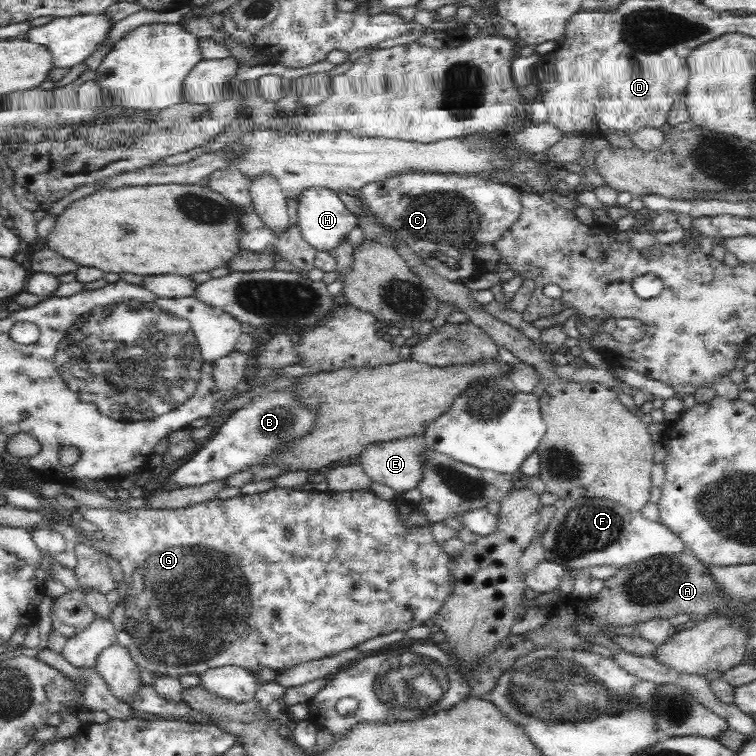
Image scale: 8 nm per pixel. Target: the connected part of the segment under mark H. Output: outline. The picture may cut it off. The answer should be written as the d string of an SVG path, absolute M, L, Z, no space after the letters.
M309 186L308 189L304 189L301 192L297 201L298 229L303 239L317 251L329 251L341 241L342 237L346 237L346 234L354 226L358 225L354 215L344 207L335 191L329 188Z

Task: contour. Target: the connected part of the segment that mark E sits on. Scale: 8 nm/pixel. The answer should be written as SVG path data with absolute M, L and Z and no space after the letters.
M421 436L374 443L366 446L364 452L358 455L358 464L370 479L370 483L388 486L399 495L417 488L418 482L422 480L422 454L428 449L429 444L424 443Z

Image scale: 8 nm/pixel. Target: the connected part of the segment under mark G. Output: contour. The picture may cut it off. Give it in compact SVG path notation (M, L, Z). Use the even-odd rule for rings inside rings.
M269 489L266 492L262 492L260 494L252 494L252 496L234 496L234 498L228 498L228 500L218 500L218 499L210 499L205 502L192 505L186 508L178 508L178 509L146 509L145 507L138 509L112 509L111 507L102 507L102 508L78 508L76 511L77 517L84 518L89 520L90 522L94 522L96 524L97 530L103 534L103 537L98 540L94 538L92 535L83 536L81 534L77 534L74 531L69 531L67 533L67 541L71 544L71 546L76 546L78 543L85 544L86 546L91 546L100 553L102 556L111 558L120 564L120 570L122 570L122 574L124 576L124 581L119 588L119 602L118 606L112 607L113 612L111 616L111 623L114 625L114 628L117 632L117 641L118 644L126 647L128 649L131 661L136 665L136 668L139 670L140 681L142 684L146 682L149 684L151 682L151 678L154 676L167 676L168 678L177 678L180 680L182 676L186 676L186 674L197 674L200 675L202 672L206 672L208 669L216 669L222 666L228 665L238 665L246 668L246 670L250 671L252 674L257 674L257 672L264 668L264 666L270 666L275 671L279 671L280 669L292 668L297 664L302 664L303 662L308 662L311 660L316 660L325 656L332 656L333 654L338 654L343 650L348 650L350 648L355 648L358 645L362 644L365 640L369 638L374 638L386 633L391 633L394 631L402 631L404 632L406 629L416 626L416 624L423 624L428 619L432 618L433 614L437 612L438 609L444 605L446 595L449 593L449 590L453 588L453 578L450 576L450 567L448 567L448 558L440 552L440 546L434 542L432 535L430 534L430 522L428 518L425 517L424 510L420 510L416 504L410 508L408 506L408 502L405 500L396 500L396 506L392 504L392 502L384 502L384 500L380 500L380 498L371 490L350 490L348 492L299 492L292 489ZM408 520L412 520L412 542L390 542L390 540L402 540L402 538L408 538L404 532L408 532L408 530L404 530L406 528L406 524L408 524Z

